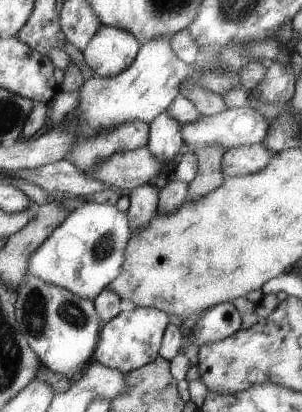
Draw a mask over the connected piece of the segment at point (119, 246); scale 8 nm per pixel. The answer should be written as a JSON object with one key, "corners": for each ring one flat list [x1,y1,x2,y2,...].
{"corners":[[85,202,69,212,52,236,33,252,28,272,46,283,94,301,105,286,109,287,120,277,131,236,128,215,117,206]]}

